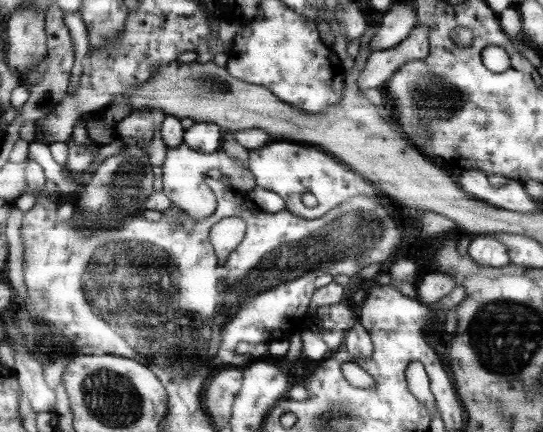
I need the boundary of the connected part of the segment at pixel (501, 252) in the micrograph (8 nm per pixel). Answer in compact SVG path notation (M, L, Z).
M476 235L470 240L467 254L480 267L501 268L509 264L507 248L491 235Z

